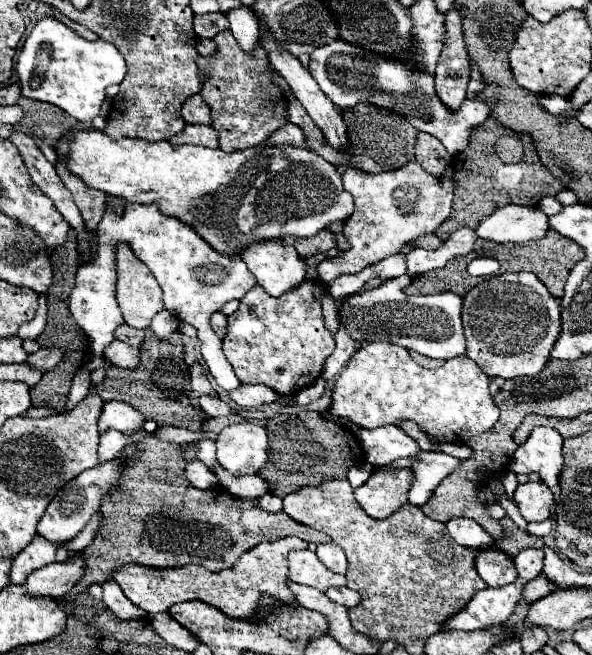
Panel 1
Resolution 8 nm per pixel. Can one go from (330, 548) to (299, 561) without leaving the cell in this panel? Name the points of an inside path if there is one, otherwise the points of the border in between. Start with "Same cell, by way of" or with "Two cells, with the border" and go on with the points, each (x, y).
Two cells, with the border (315, 552), (320, 562), (325, 564), (328, 570), (344, 575)

